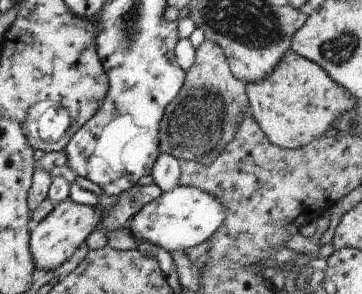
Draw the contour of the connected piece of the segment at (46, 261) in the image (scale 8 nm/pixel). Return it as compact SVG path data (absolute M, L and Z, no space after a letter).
M71 199L56 205L56 208L30 232L30 252L36 274L45 274L68 261L102 218L102 212L98 206L78 204Z

